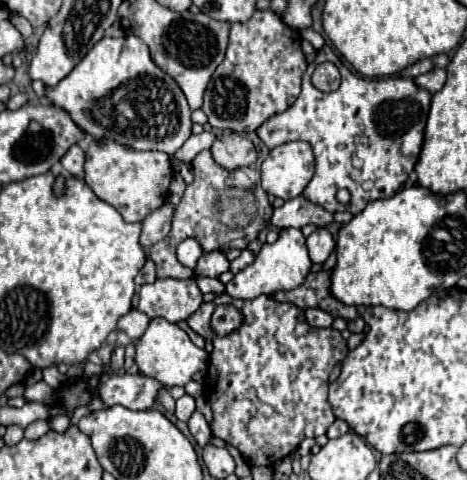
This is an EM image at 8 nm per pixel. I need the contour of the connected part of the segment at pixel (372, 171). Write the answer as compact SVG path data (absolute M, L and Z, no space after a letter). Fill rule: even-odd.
M324 46L304 72L298 100L286 112L272 116L266 124L262 124L262 128L258 128L258 136L268 148L276 148L290 140L308 140L314 148L316 172L312 182L306 186L304 196L328 212L350 210L352 214L358 214L370 200L394 196L408 180L422 148L430 98L430 92L418 88L410 78L396 76L364 80L350 72L330 46ZM318 62L332 62L340 68L342 84L338 90L324 94L312 86L310 76ZM354 154L362 160L362 168L352 166ZM340 188L350 192L348 204L338 202L336 192Z

